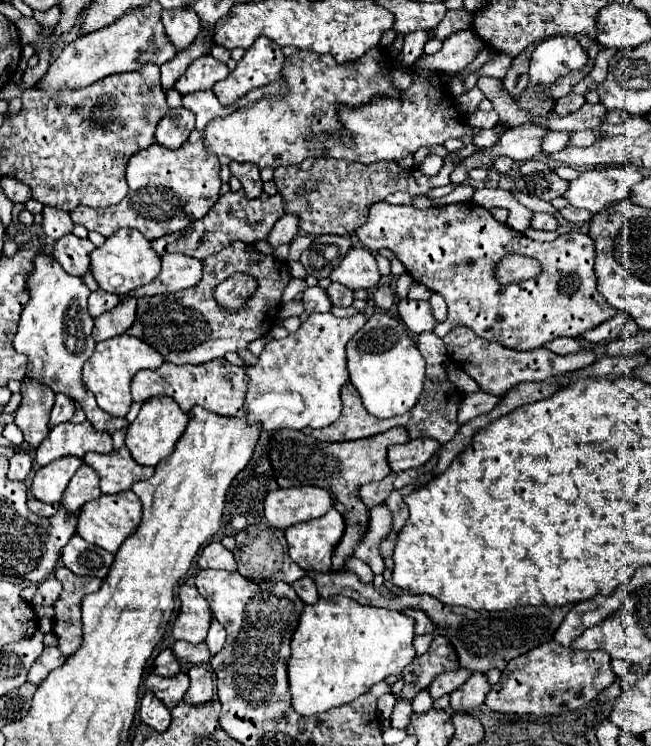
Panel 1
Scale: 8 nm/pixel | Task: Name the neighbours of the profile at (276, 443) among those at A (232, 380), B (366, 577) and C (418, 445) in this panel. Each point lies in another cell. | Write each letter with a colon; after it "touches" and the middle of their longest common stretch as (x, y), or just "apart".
A: apart
B: touches (345, 560)
C: touches (387, 451)

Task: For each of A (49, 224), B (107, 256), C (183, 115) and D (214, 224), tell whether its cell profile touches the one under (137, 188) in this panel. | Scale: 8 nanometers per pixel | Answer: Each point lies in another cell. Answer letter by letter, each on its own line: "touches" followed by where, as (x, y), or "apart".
A: touches (72, 219)
B: touches (131, 228)
C: touches (177, 147)
D: touches (188, 224)

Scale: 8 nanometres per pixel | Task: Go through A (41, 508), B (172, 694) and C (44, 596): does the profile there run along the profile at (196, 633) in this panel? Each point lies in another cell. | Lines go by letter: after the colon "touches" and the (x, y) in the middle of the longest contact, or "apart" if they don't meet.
A: apart
B: apart
C: apart

